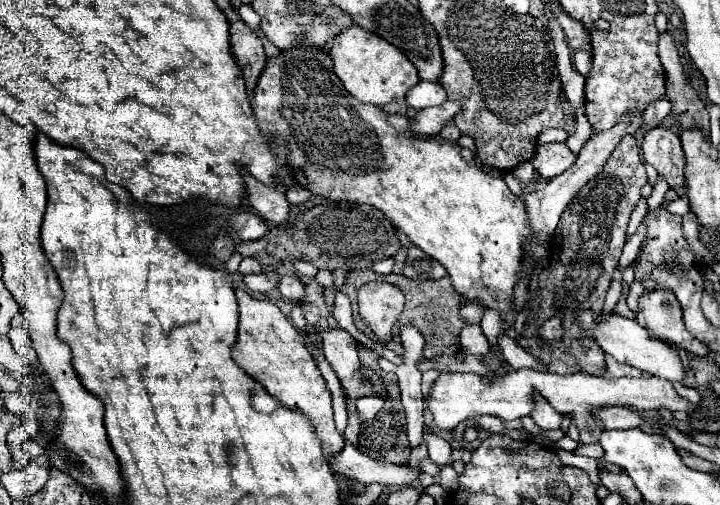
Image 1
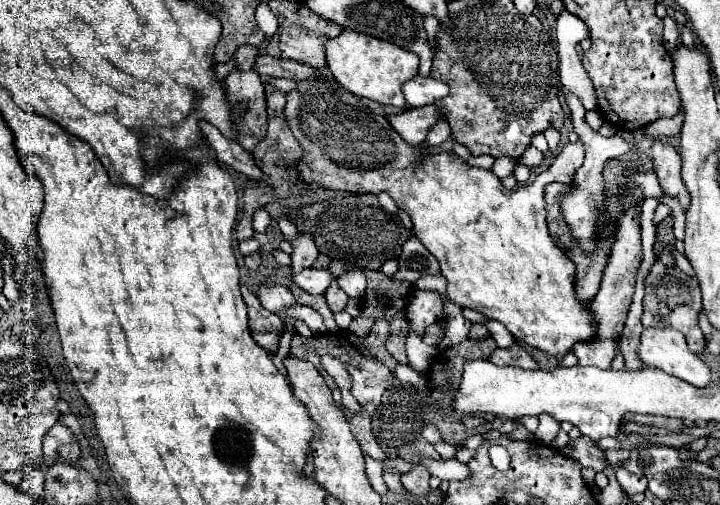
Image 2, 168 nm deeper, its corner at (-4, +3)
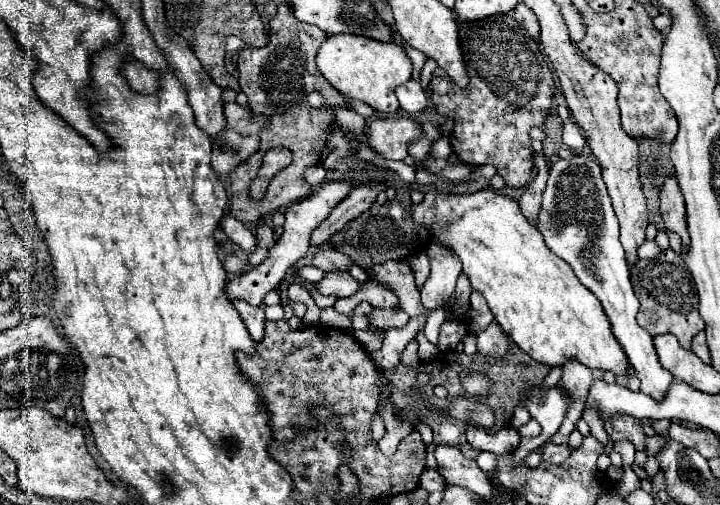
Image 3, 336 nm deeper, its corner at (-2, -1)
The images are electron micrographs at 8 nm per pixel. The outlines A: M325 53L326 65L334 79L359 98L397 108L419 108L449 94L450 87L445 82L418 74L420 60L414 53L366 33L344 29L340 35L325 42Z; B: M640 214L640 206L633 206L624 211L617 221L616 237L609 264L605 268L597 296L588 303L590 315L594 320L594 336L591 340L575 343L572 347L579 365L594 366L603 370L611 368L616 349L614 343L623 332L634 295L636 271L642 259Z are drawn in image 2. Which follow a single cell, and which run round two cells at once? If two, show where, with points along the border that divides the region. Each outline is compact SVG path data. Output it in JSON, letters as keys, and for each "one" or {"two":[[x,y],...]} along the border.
{"A":{"two":[[417,74],[409,78],[401,87],[408,107]]},"B":"one"}

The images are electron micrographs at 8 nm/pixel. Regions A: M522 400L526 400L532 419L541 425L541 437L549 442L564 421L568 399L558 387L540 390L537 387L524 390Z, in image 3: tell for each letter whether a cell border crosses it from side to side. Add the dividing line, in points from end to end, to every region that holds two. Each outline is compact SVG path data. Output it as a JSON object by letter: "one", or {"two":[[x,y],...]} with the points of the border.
{"A":"one"}

